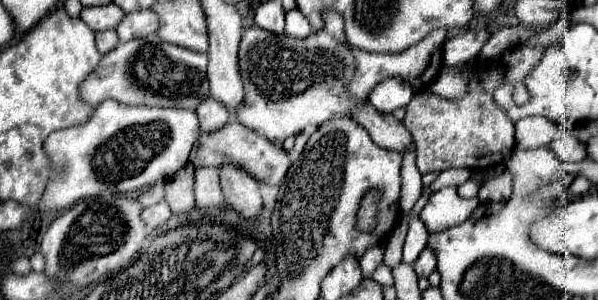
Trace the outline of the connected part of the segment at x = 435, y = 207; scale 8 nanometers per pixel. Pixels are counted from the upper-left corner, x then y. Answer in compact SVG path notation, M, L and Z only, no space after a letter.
M449 186L429 196L429 202L419 214L419 218L429 232L439 232L463 222L467 218L467 206L469 202L459 198L457 188Z

